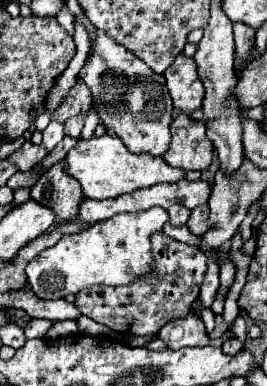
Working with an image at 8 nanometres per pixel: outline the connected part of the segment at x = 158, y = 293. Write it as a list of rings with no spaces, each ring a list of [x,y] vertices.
[[[163,232],[155,234],[151,252],[155,254],[155,274],[151,274],[151,278],[137,278],[131,286],[95,286],[81,290],[75,304],[83,316],[89,316],[121,334],[145,336],[157,334],[171,318],[187,314],[193,300],[199,296],[199,286],[207,270],[207,256],[197,250],[197,246],[177,242]]]

